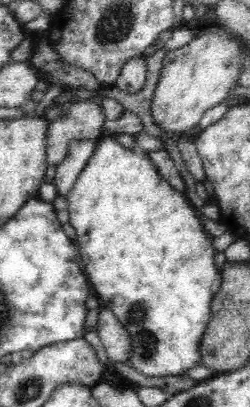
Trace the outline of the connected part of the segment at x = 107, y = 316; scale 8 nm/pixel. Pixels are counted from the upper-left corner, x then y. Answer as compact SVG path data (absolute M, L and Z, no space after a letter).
M101 306L98 323L95 326L101 338L107 358L110 362L122 362L126 364L130 352L132 352L132 341L128 330L117 320L117 317L108 307Z

